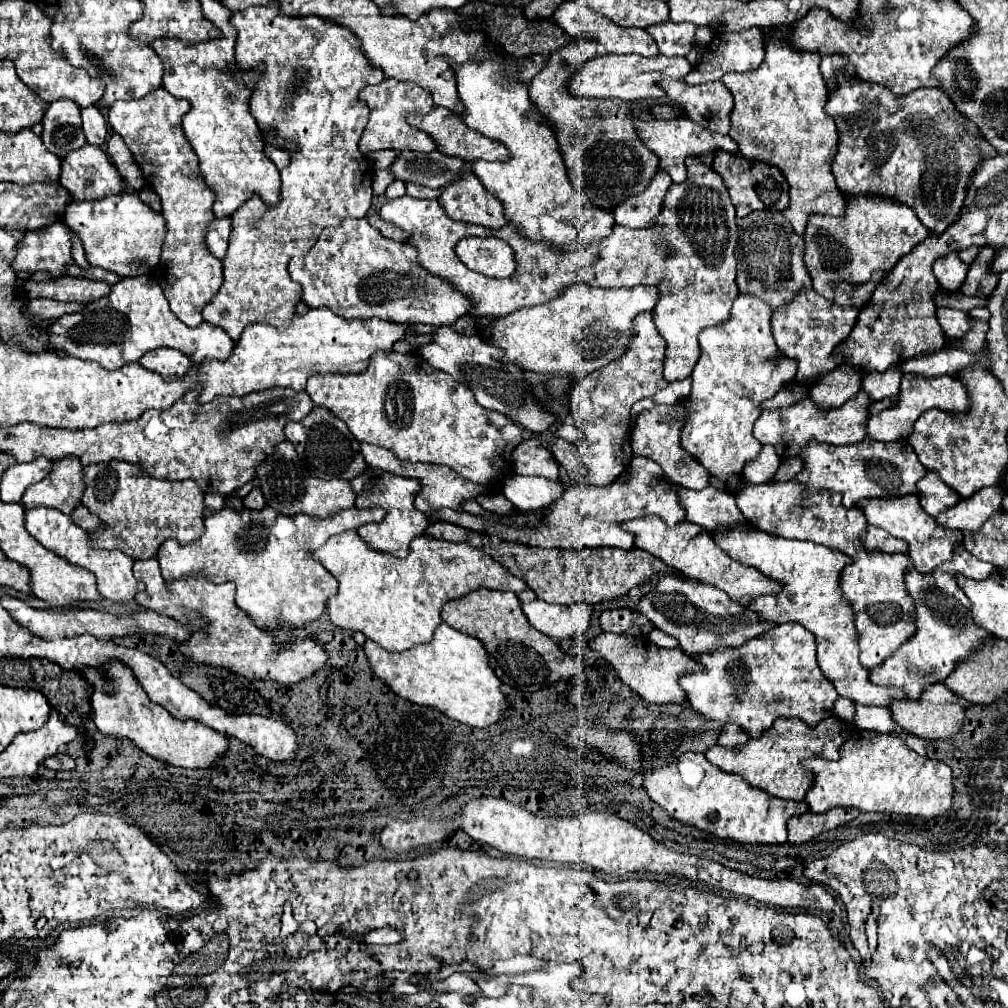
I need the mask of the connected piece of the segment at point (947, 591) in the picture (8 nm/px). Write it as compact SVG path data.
M961 543L955 545L951 561L941 563L927 575L919 573L915 569L907 569L905 571L905 587L907 587L907 593L915 601L917 631L879 667L869 669L869 681L875 685L883 685L883 687L897 687L909 699L919 699L925 685L941 683L953 671L953 667L959 659L969 655L969 651L979 647L985 639L993 637L987 631L981 631L973 623L971 603L955 583L957 573L975 577L975 579L985 579L991 575L993 569L995 569L993 563L973 557Z

